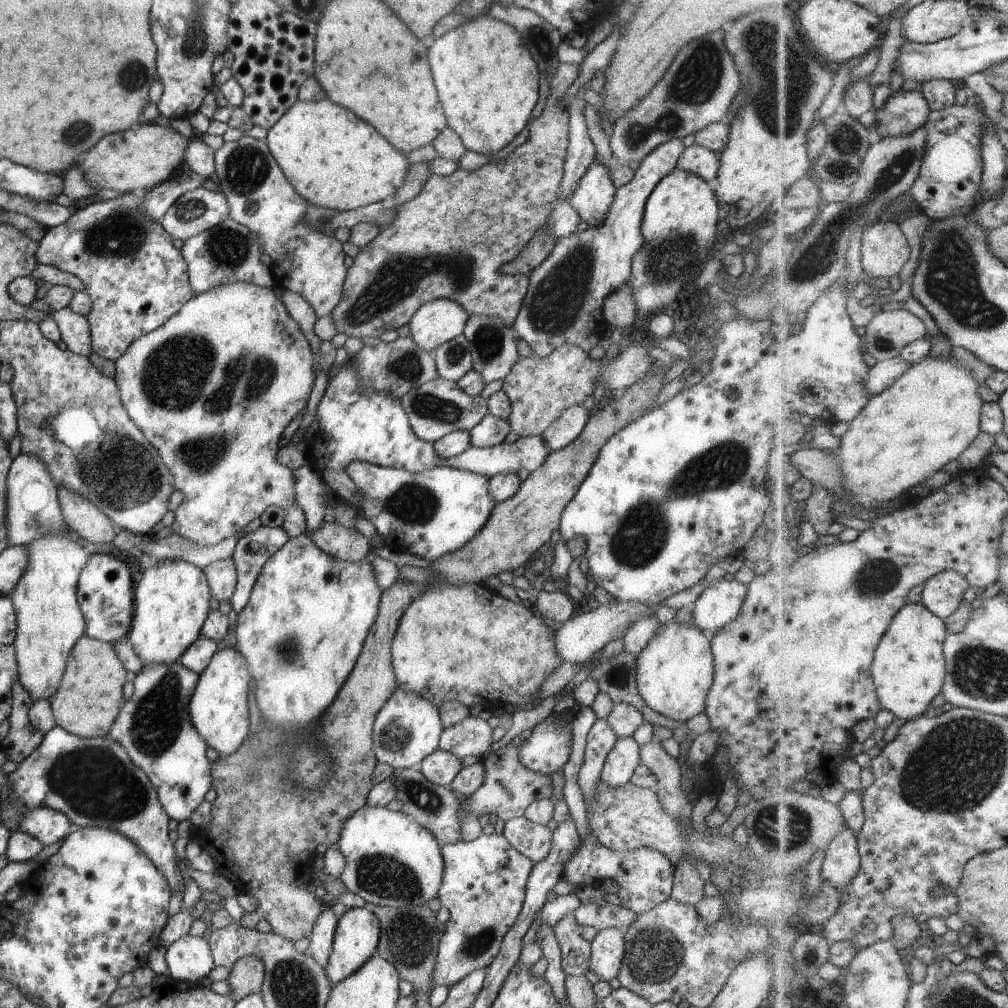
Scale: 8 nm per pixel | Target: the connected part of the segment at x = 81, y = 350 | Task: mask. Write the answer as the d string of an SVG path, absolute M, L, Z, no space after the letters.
M69 307L53 311L51 318L60 330L60 339L66 344L67 350L84 357L91 354L90 330L87 319Z

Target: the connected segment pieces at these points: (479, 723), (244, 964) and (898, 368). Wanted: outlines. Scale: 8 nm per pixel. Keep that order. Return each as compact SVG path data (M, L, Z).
M468 714L441 731L437 749L454 754L458 759L464 756L480 758L492 743L491 732L486 720Z
M255 955L238 958L230 966L229 974L225 978L230 988L228 997L237 1002L248 994L259 992L263 975L264 968L261 959Z
M901 356L890 361L878 361L875 366L870 368L866 380L870 398L890 389L896 383L896 380L899 380L901 375L904 375L912 366L913 364Z

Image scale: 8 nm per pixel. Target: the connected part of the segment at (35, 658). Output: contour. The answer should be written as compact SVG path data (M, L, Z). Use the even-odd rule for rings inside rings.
M66 528L65 533L39 537L27 544L28 561L25 572L8 594L16 616L16 633L12 645L15 649L17 680L25 687L32 701L49 700L55 694L66 667L69 651L84 634L84 618L76 601L76 582L90 550L77 541L72 541L68 532Z

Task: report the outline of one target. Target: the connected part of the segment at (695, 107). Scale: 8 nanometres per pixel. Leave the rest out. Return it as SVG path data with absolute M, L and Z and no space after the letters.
M719 29L709 34L703 34L697 40L687 42L679 52L673 57L660 79L653 85L653 88L637 104L628 108L612 124L613 131L609 136L609 150L622 164L627 164L630 160L640 162L640 160L651 152L656 146L671 138L683 139L687 134L694 134L699 129L723 120L731 100L740 88L740 78L732 61L731 55L723 46L724 30Z

